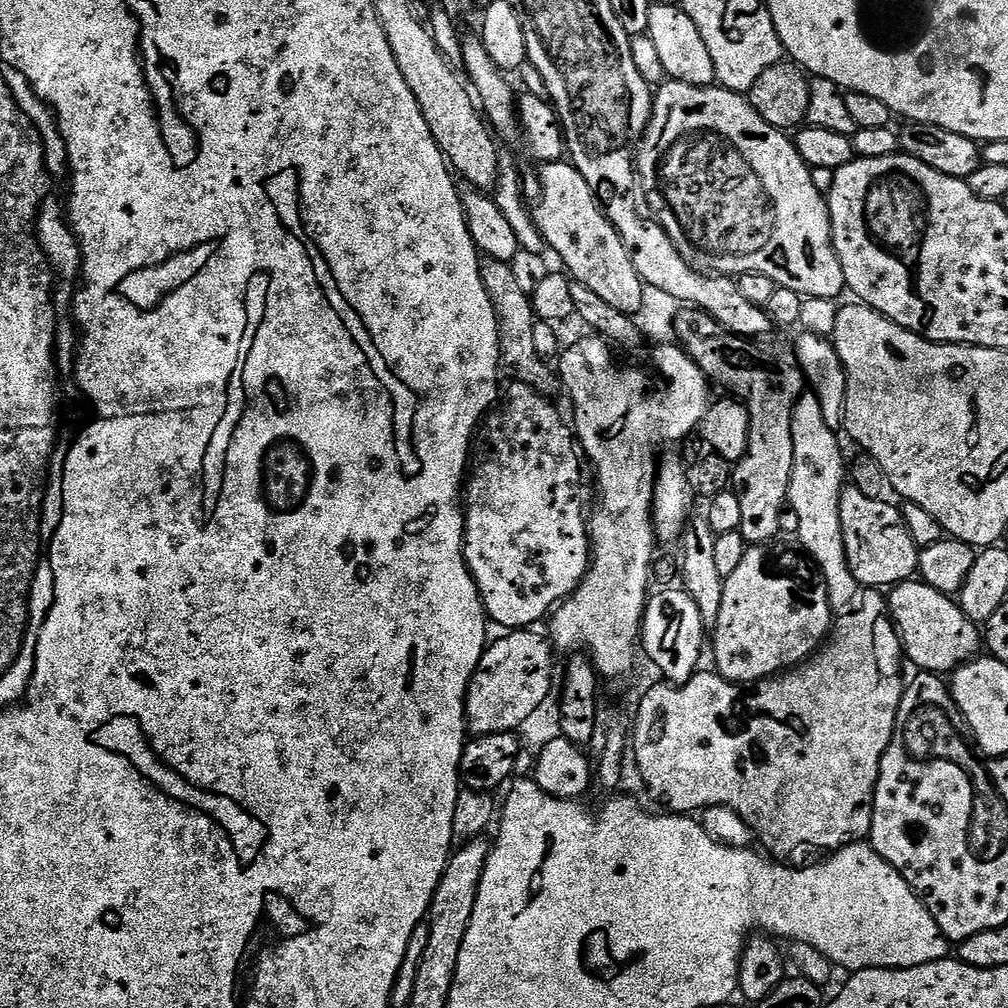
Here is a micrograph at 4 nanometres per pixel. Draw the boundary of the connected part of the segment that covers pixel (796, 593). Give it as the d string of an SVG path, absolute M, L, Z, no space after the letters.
M758 544L745 547L738 570L724 580L722 611L710 636L710 652L716 655L715 671L735 684L767 680L809 659L823 645L834 623L827 588L817 569L799 551L779 552L772 547L776 546Z

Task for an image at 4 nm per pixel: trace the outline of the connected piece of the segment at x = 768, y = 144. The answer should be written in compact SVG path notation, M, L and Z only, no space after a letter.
M669 79L655 89L652 121L646 126L644 137L634 152L636 174L642 188L644 184L644 196L648 199L649 206L656 211L655 219L666 230L670 242L674 242L678 254L696 271L733 278L739 278L745 272L757 272L766 274L766 278L770 278L781 288L796 291L802 298L835 301L839 292L845 291L846 285L840 259L836 257L836 248L832 245L832 219L828 213L828 202L822 188L820 192L819 186L812 181L813 169L809 168L798 154L795 143L784 136L787 135L781 129L770 126L757 114L747 95L719 86L699 88Z

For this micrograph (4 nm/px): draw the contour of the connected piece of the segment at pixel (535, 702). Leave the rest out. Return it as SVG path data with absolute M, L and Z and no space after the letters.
M512 630L501 640L493 639L487 645L468 683L468 697L464 700L466 728L472 736L485 736L495 732L516 732L539 710L544 699L552 692L552 652L554 648L536 630Z

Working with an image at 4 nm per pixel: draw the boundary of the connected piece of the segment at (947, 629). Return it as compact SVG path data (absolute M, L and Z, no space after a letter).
M909 582L895 585L887 597L887 602L892 622L900 633L903 651L906 653L907 659L909 656L920 667L917 669L928 674L951 674L960 665L968 663L977 655L976 647L979 644L981 647L982 644L981 629L973 624L970 618L966 618L966 614L953 597L934 590L930 585L923 582Z

